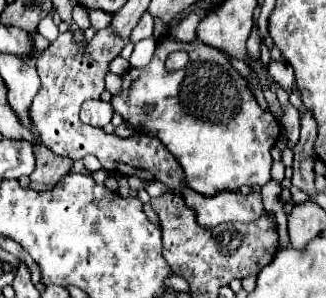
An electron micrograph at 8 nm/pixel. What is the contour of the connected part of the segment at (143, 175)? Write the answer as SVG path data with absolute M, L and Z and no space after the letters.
M113 27L97 31L87 47L77 47L71 41L71 33L61 33L49 49L39 53L39 79L41 91L31 105L33 129L39 133L41 143L53 153L69 159L83 159L85 155L95 155L105 171L115 171L119 175L135 175L143 181L159 181L173 193L181 195L185 187L185 175L175 161L175 157L161 145L159 139L151 135L135 133L133 139L121 139L117 135L107 135L103 129L83 125L79 121L79 109L83 101L101 97L105 91L105 71L109 71L109 61L115 59L127 45L125 39L113 35Z

